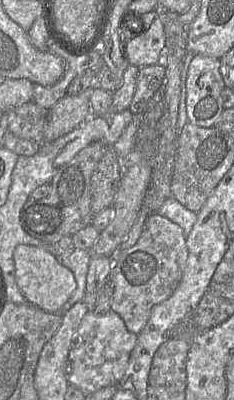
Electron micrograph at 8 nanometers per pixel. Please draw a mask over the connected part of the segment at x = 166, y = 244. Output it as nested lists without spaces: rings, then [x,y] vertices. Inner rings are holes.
[[[153,213],[146,220],[136,244],[116,254],[109,275],[113,288],[111,310],[137,335],[150,318],[152,308],[167,300],[182,278],[188,257],[186,235],[178,224]]]

